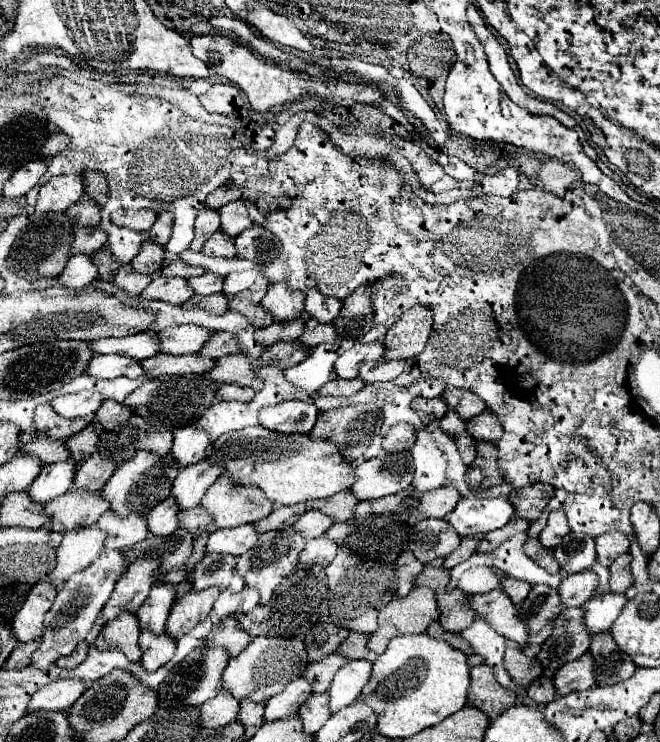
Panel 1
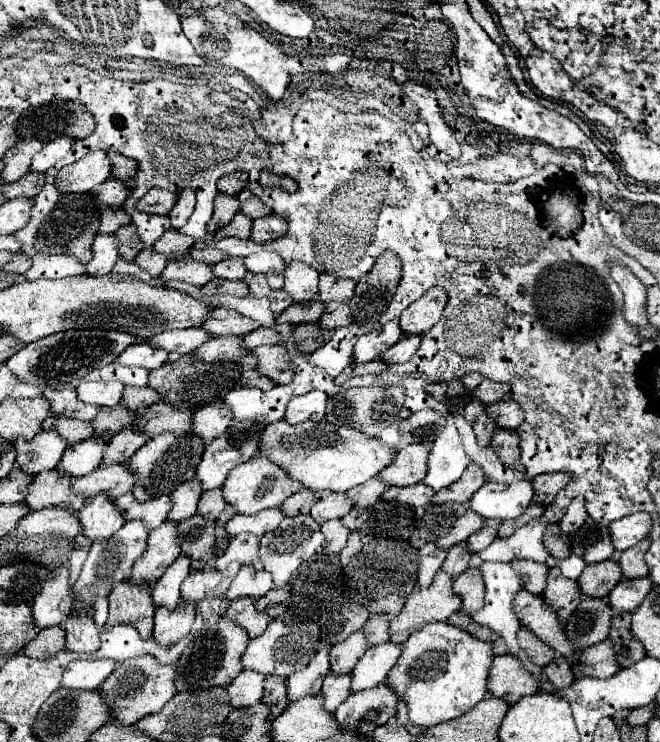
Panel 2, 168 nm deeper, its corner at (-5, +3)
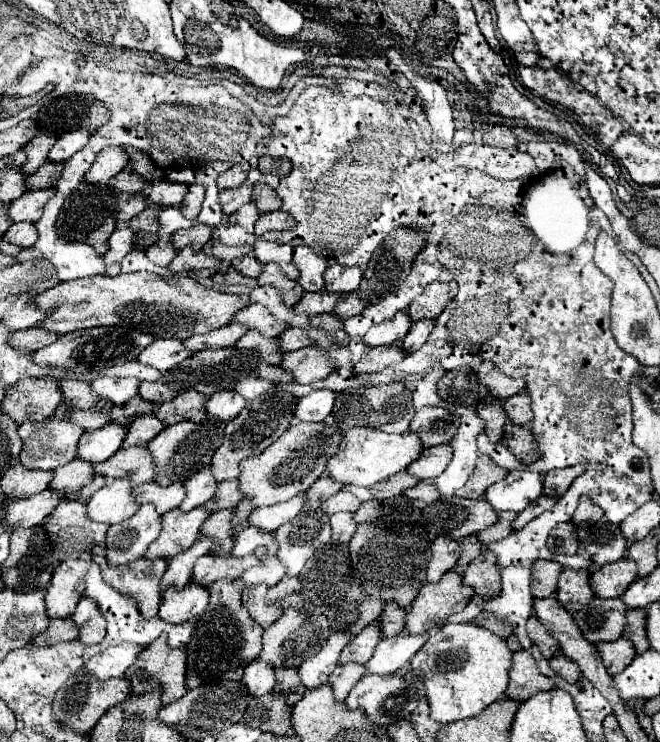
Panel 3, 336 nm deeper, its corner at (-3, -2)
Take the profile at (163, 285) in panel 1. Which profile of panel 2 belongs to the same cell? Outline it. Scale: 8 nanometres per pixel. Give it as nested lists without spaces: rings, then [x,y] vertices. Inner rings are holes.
[[[176,258],[172,262],[168,262],[168,266],[162,272],[162,280],[180,280],[180,282],[188,282],[194,286],[204,286],[212,280],[212,268],[208,264],[202,262],[194,262],[188,258]]]

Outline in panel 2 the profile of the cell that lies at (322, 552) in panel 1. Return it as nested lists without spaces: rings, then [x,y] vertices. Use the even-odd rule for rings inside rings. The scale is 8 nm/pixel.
[[[328,520],[322,524],[322,530],[324,530],[324,552],[328,554],[338,554],[344,546],[346,546],[346,540],[348,540],[348,530],[342,526],[340,520]]]

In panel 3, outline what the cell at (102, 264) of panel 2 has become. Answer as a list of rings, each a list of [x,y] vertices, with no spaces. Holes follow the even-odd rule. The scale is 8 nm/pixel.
[[[120,225],[110,237],[110,249],[104,255],[106,261],[106,275],[114,277],[120,273],[122,259],[134,249],[134,231],[126,225]]]

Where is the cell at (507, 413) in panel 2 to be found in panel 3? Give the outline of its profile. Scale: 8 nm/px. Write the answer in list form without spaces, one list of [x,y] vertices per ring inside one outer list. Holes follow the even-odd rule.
[[[526,391],[516,393],[510,399],[506,399],[504,409],[506,409],[510,421],[516,423],[516,425],[528,425],[534,419],[530,403],[532,403],[532,399],[530,399],[530,395]]]

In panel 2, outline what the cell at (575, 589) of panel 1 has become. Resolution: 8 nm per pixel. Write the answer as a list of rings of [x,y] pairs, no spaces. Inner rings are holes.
[[[606,560],[602,564],[588,564],[576,580],[580,592],[590,598],[604,598],[622,578],[622,570],[616,562]]]

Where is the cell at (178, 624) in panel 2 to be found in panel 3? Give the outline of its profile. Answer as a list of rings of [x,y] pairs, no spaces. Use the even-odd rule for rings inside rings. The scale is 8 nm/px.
[[[190,581],[184,589],[168,589],[162,595],[160,617],[168,623],[190,621],[206,611],[210,601],[210,589]]]

